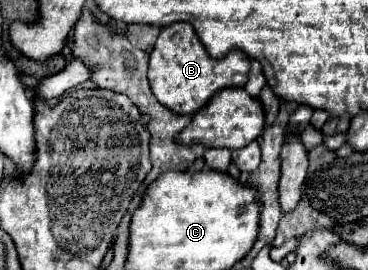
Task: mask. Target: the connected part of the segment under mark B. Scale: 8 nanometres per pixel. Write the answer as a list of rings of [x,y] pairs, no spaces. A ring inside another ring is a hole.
[[[174,22],[162,28],[154,50],[150,54],[148,80],[154,96],[170,108],[174,114],[194,114],[198,112],[214,92],[228,86],[244,86],[248,80],[250,58],[242,50],[230,50],[224,58],[208,56],[204,44],[196,36],[192,24]]]

